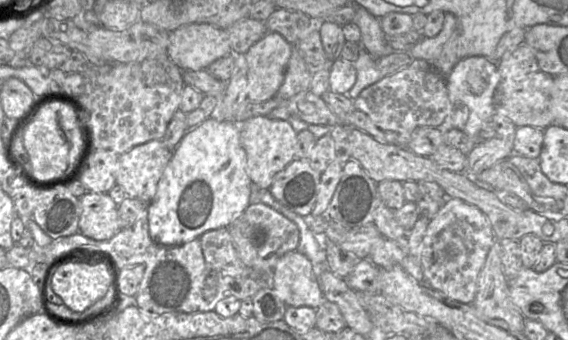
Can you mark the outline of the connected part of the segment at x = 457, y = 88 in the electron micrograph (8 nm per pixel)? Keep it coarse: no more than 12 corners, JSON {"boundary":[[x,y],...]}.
{"boundary":[[484,56],[446,76],[454,128],[477,143],[502,77]]}

